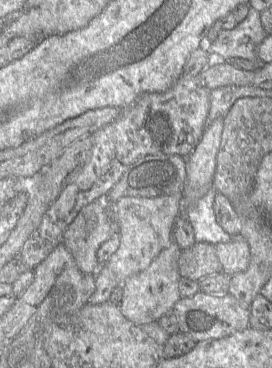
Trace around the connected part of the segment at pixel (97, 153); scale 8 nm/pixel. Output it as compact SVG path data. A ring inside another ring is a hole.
M182 73L168 90L145 93L137 98L133 104L122 108L119 116L113 122L91 134L92 149L89 159L45 212L36 234L49 244L51 249L55 248L63 242L65 230L77 216L78 212L87 204L97 199L103 199L127 168L137 159L159 153L187 157L198 144L207 126L210 92L211 90L202 83L199 75L193 76Z

